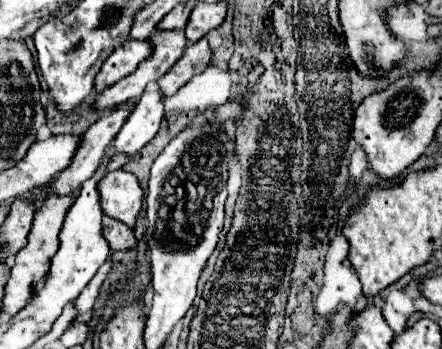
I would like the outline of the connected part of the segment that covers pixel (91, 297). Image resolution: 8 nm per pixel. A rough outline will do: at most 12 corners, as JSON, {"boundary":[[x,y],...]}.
{"boundary":[[111,258],[99,268],[97,276],[85,286],[75,300],[79,312],[93,308],[99,288],[105,282]]}

